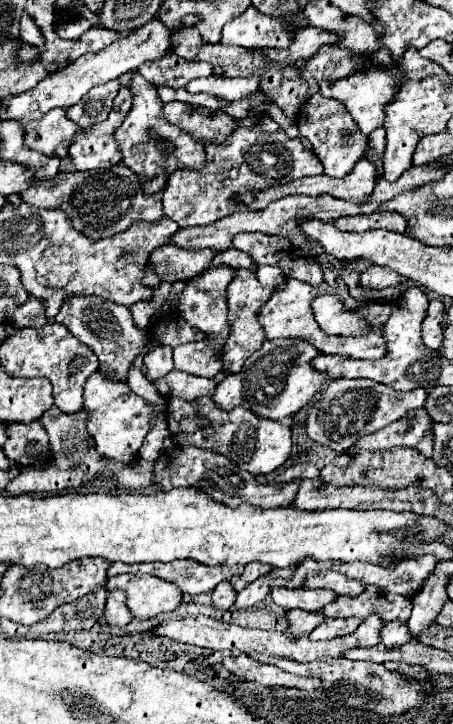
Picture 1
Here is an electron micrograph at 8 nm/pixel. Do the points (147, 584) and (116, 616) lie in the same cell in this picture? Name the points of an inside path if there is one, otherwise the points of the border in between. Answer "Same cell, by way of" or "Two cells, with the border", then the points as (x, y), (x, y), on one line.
Two cells, with the border (107, 594), (110, 594), (113, 590), (124, 590), (127, 593), (128, 609), (130, 609), (130, 611), (132, 612), (133, 617)

